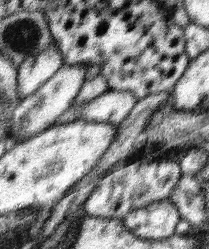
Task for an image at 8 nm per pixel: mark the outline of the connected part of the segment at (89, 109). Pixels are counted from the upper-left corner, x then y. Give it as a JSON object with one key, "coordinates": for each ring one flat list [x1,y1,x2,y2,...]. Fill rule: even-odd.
{"coordinates":[[109,89,84,105,70,106,60,115,58,123,64,125,76,120,86,120,119,124,131,113,138,101,139,98,134,91]]}

